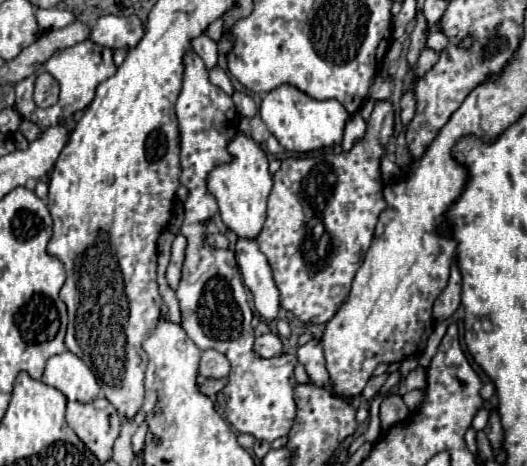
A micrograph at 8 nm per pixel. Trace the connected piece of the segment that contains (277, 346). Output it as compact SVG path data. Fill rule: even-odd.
M267 333L267 335L261 335L261 337L255 339L255 347L253 349L255 349L255 353L259 357L269 359L269 357L275 357L275 355L281 353L283 341L275 333Z

